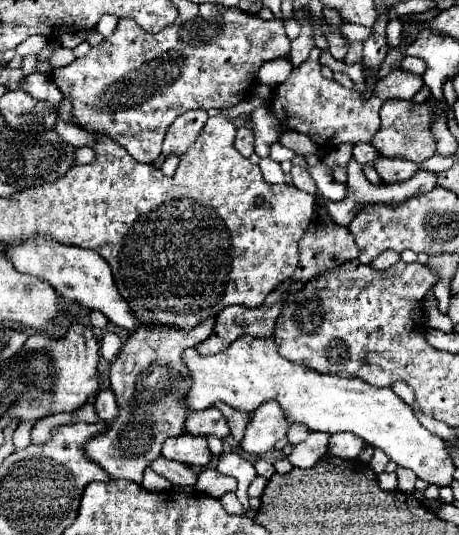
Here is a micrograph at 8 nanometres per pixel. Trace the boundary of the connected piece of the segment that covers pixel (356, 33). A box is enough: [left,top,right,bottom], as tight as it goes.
[340,23,372,45]

